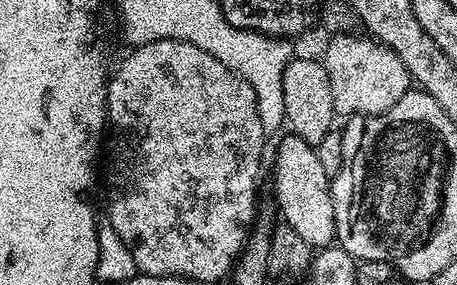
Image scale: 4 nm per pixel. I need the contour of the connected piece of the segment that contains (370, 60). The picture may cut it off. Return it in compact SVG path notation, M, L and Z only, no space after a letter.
M349 33L331 36L326 45L326 54L321 54L320 60L328 71L328 83L332 83L335 114L354 117L357 113L366 113L365 116L371 118L400 103L403 95L410 92L412 82L410 72L391 49L369 36L358 36Z

